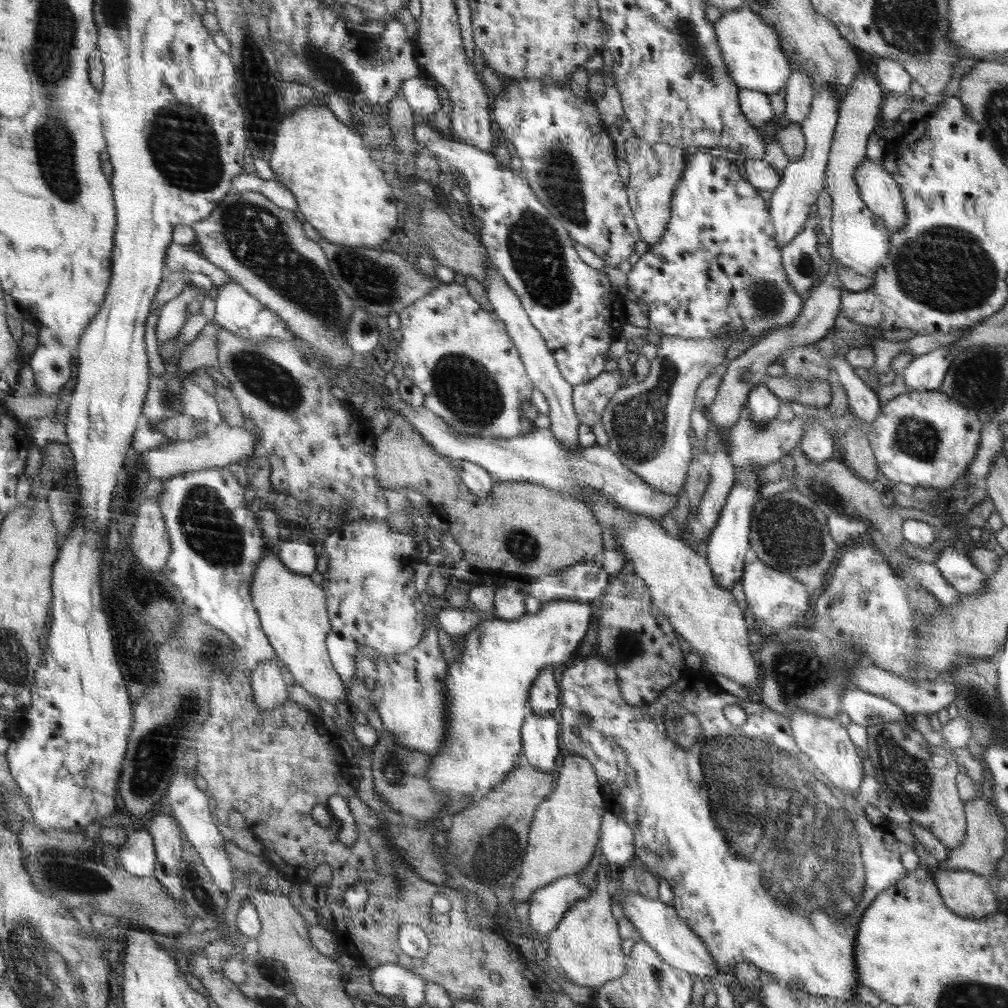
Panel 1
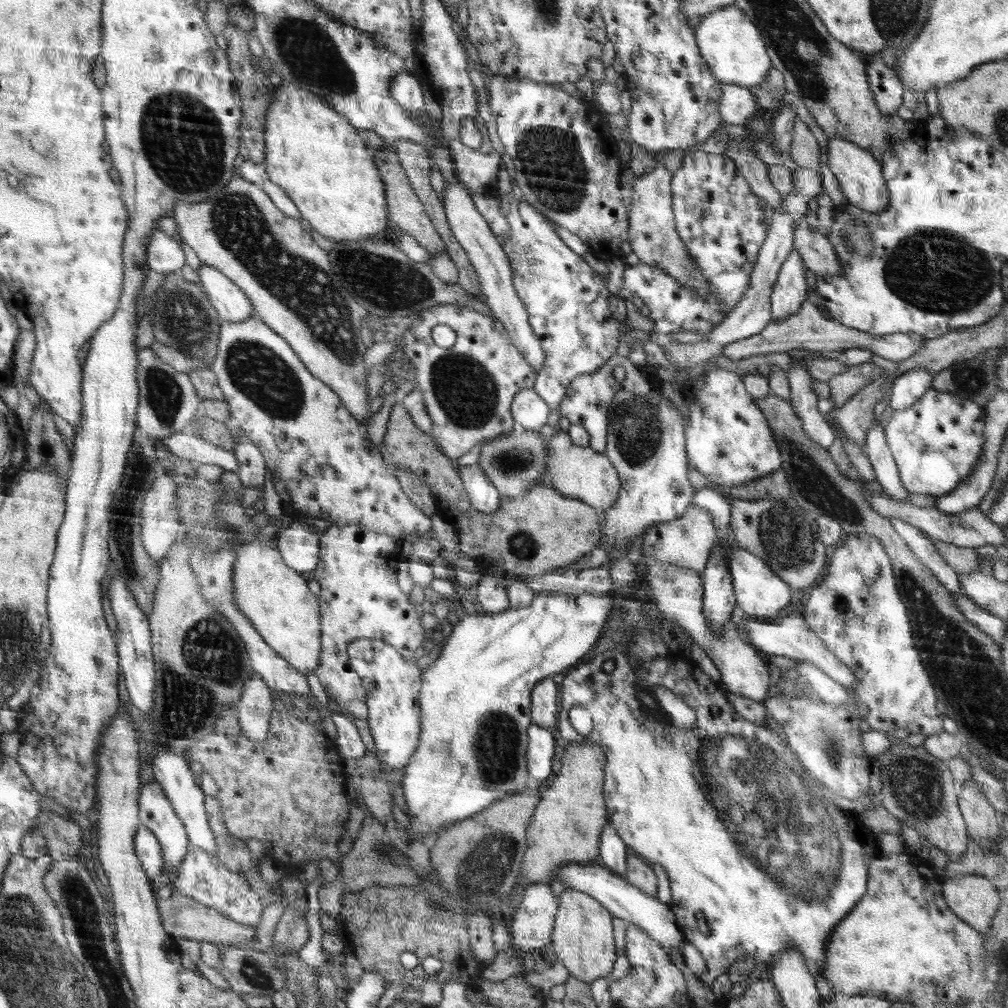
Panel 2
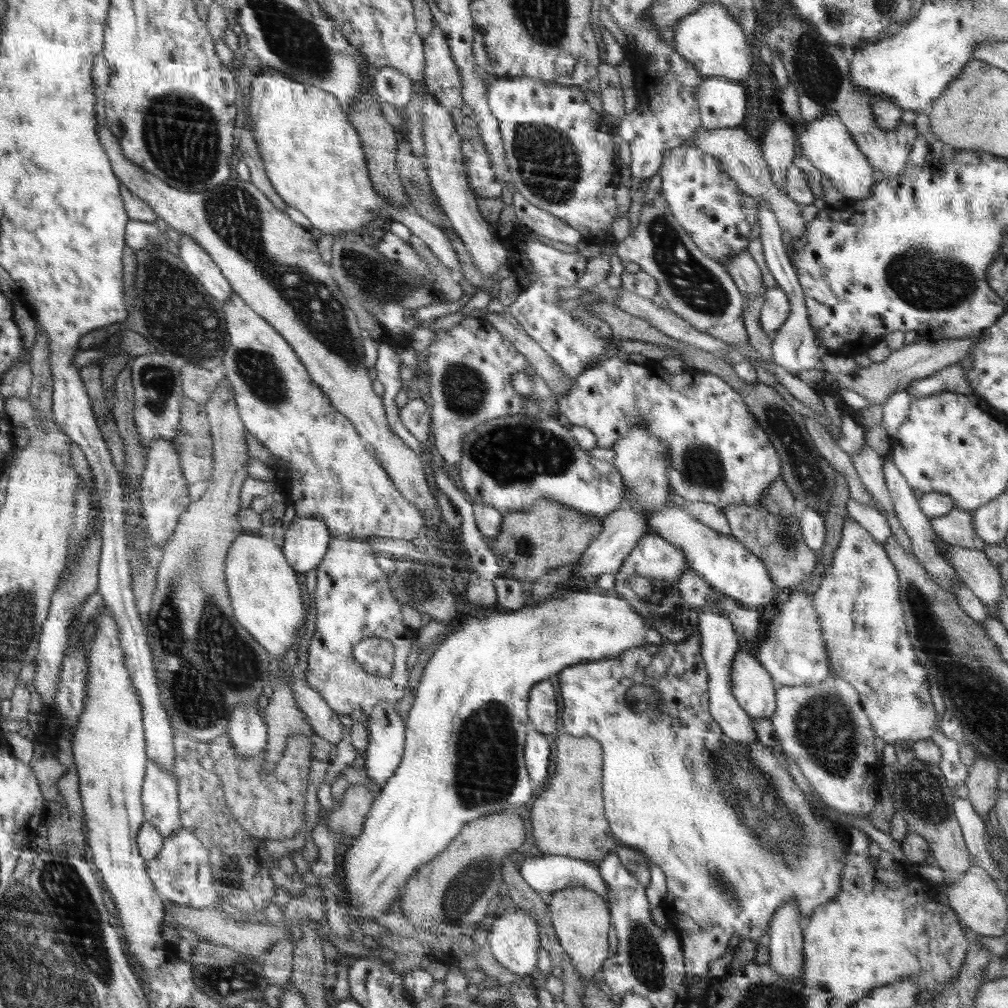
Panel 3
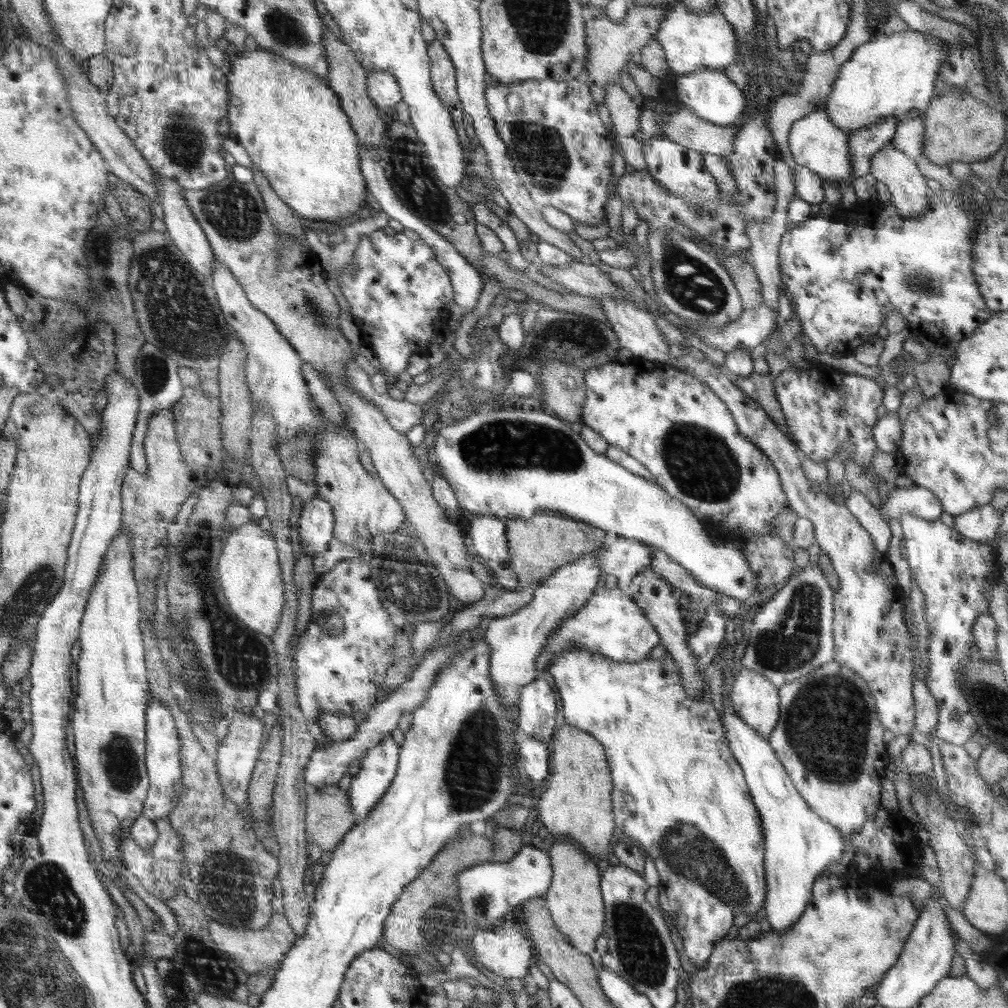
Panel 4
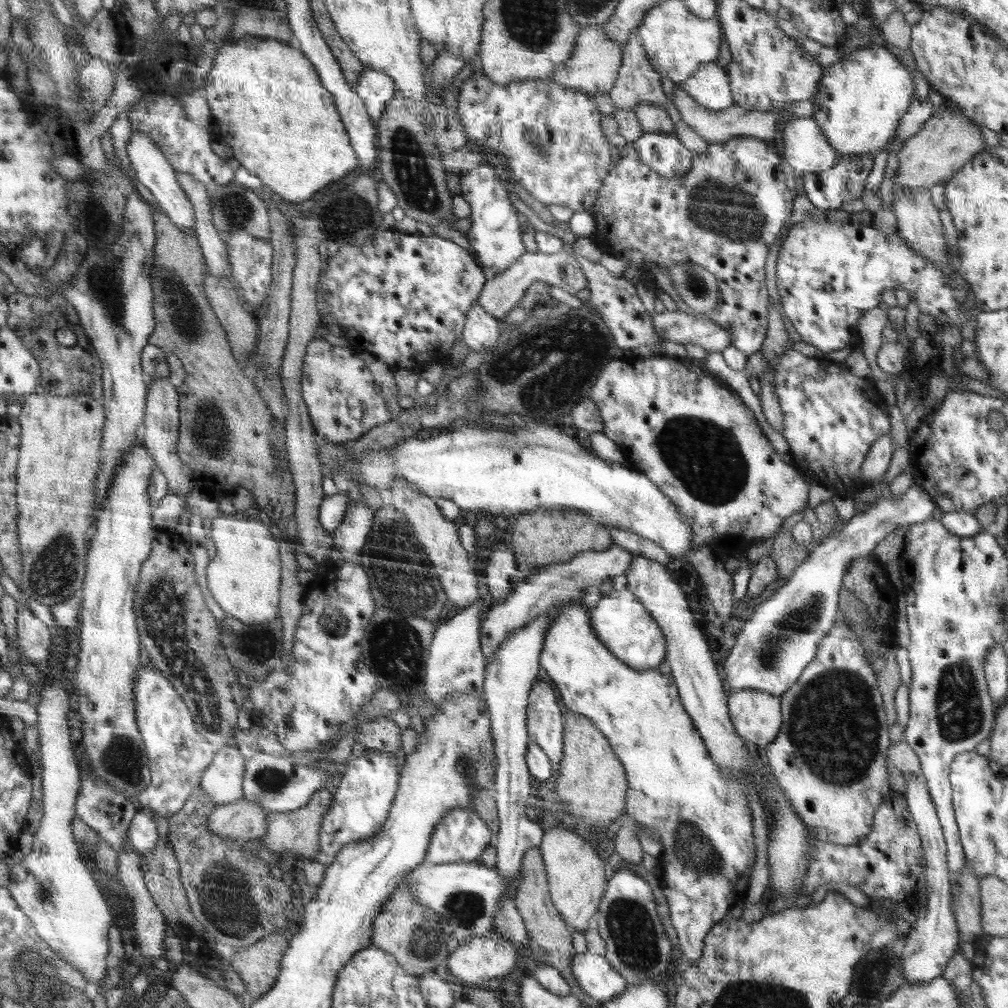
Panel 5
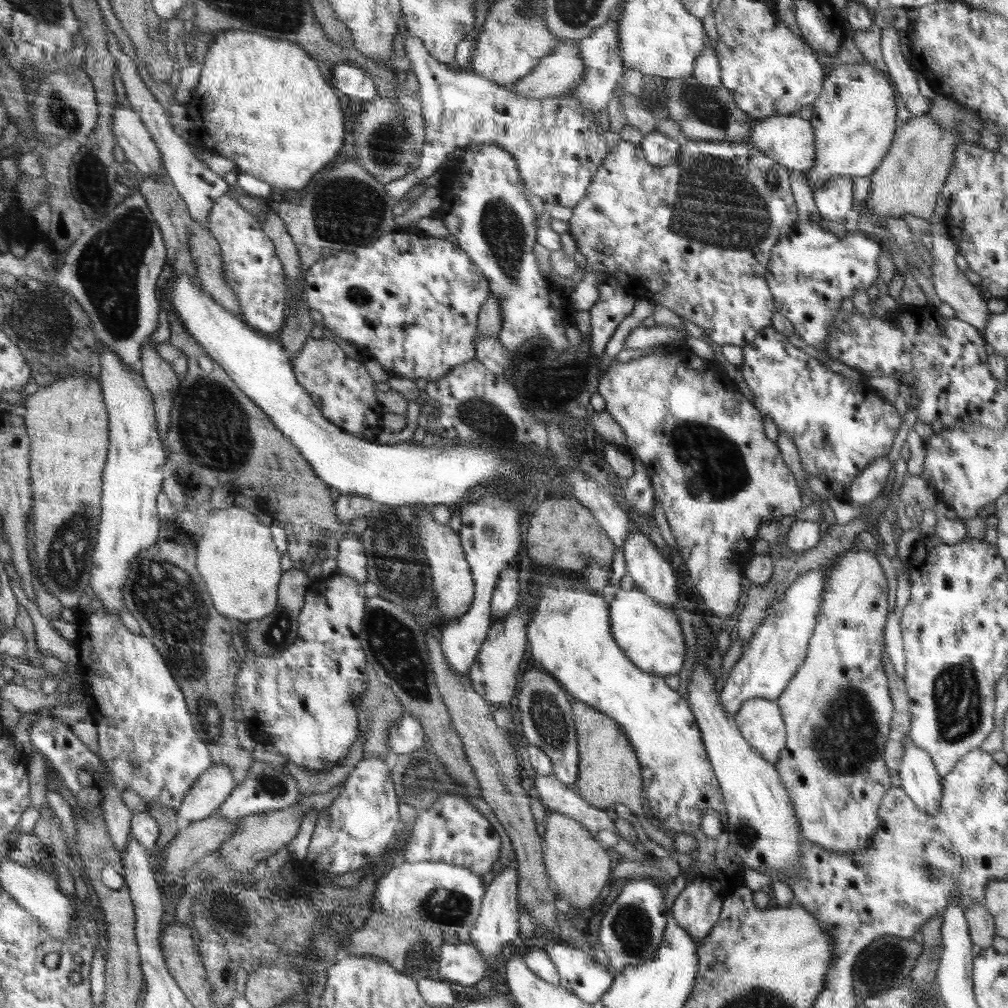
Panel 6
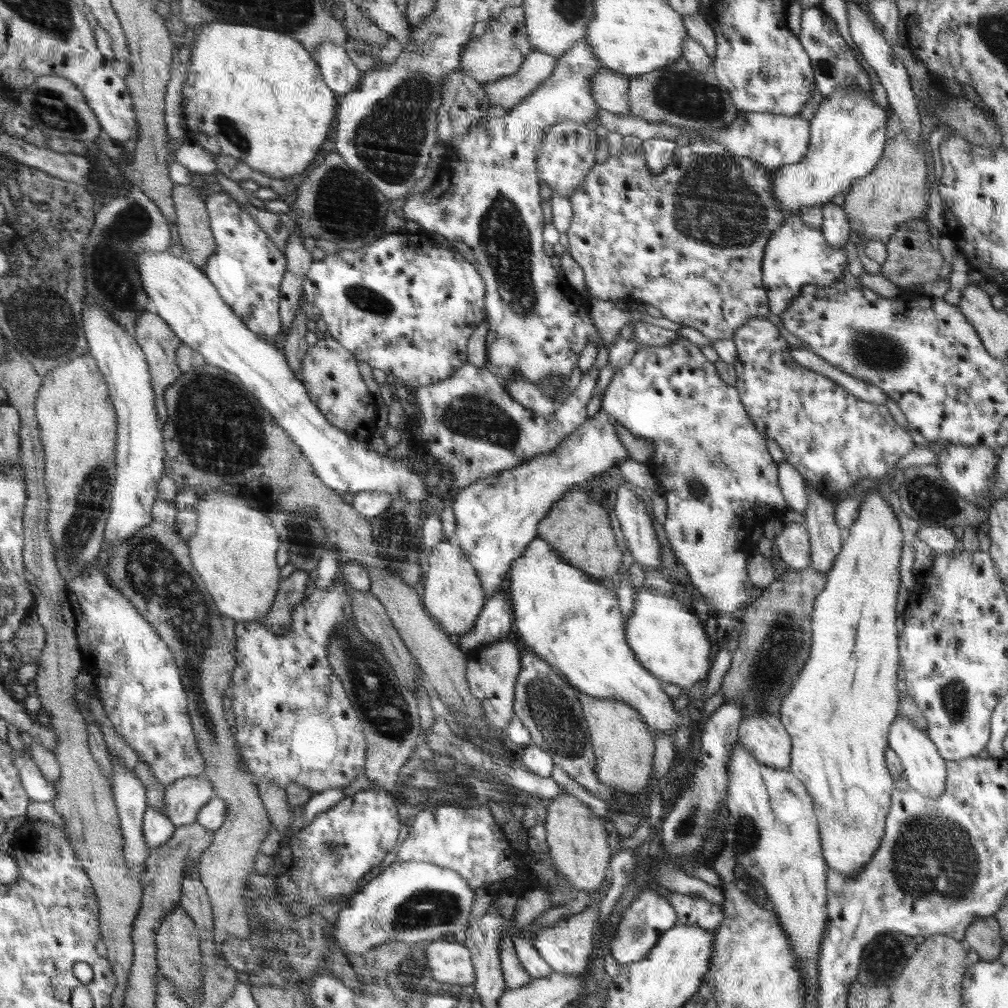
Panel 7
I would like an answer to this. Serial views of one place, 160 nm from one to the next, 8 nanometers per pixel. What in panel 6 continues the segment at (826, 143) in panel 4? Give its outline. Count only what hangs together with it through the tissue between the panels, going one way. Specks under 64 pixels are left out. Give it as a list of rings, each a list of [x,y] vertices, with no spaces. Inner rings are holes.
[[[798,114],[756,119],[747,136],[747,142],[753,143],[787,169],[806,172],[816,166],[816,134],[810,121],[802,119]]]

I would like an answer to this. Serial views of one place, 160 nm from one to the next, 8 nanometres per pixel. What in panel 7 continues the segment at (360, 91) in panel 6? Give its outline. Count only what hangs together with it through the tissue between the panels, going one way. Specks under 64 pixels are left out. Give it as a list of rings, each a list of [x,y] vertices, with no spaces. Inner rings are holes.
[[[325,42],[312,56],[319,63],[324,81],[342,96],[361,85],[363,72],[356,67],[344,46]]]

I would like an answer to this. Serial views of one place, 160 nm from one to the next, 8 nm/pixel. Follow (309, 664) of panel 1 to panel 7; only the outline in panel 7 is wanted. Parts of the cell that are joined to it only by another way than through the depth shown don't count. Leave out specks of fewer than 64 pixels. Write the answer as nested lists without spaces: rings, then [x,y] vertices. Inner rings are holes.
[[[220,489],[200,497],[196,506],[196,532],[189,547],[194,566],[213,594],[217,609],[235,621],[253,621],[266,616],[277,596],[280,565],[277,562],[278,538],[270,520],[248,506],[243,498],[232,498]]]

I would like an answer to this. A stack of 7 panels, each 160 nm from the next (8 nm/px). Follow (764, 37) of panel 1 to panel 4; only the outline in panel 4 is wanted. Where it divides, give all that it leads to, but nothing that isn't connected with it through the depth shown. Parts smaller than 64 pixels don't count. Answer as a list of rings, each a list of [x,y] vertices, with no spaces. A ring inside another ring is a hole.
[[[674,2],[674,6],[665,12],[653,41],[662,47],[666,62],[674,75],[685,75],[706,68],[724,68],[730,62],[738,60],[733,23],[728,24],[728,21],[716,7],[706,14],[696,14],[684,4]]]

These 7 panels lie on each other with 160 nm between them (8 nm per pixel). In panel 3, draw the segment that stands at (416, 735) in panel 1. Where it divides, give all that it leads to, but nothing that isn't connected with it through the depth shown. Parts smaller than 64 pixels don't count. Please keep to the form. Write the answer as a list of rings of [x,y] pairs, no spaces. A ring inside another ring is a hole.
[[[366,637],[354,649],[358,662],[374,677],[389,677],[395,664],[395,647],[380,637]],[[380,701],[373,709],[373,716],[366,722],[369,728],[369,743],[366,750],[366,776],[383,787],[403,761],[404,722],[394,714],[397,702]]]

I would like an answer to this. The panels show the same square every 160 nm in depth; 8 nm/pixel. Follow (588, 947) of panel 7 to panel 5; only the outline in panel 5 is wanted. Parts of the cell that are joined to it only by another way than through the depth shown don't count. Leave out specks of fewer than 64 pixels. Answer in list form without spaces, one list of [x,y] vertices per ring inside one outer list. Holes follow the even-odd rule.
[[[590,951],[578,953],[572,962],[572,971],[585,993],[598,1002],[610,1002],[628,989],[626,979],[613,969],[612,963],[604,955]]]

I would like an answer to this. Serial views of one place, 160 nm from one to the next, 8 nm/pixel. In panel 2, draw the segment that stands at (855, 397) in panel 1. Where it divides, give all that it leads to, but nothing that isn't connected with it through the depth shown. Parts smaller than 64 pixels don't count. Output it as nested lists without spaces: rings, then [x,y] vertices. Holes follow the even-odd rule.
[[[874,418],[872,427],[868,431],[864,451],[876,475],[877,488],[879,488],[880,494],[886,494],[900,502],[907,502],[909,490],[903,485],[888,447],[885,430],[880,427],[880,422]]]

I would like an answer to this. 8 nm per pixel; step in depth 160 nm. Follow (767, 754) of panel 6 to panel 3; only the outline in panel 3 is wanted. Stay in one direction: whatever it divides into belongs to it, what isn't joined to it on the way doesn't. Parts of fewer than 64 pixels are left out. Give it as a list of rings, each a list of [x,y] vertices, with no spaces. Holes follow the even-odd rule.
[[[749,650],[737,651],[733,660],[733,695],[749,717],[771,718],[777,700],[774,700],[773,676],[761,666]]]

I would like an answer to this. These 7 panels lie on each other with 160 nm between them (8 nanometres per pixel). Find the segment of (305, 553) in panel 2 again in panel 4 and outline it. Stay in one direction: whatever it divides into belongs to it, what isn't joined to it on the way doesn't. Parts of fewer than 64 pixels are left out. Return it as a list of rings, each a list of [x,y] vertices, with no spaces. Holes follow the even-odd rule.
[[[316,497],[304,502],[298,519],[298,536],[303,552],[313,557],[324,552],[334,539],[334,526],[336,516],[326,499]]]

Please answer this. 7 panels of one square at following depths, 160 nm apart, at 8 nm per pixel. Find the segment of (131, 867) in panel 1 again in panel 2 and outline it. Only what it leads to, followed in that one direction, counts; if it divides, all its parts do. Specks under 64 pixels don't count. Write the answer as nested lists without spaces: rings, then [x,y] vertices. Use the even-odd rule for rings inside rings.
[[[142,825],[136,834],[136,853],[141,859],[141,866],[145,874],[150,878],[162,874],[164,869],[164,851],[161,849],[161,843],[158,842],[157,835]]]

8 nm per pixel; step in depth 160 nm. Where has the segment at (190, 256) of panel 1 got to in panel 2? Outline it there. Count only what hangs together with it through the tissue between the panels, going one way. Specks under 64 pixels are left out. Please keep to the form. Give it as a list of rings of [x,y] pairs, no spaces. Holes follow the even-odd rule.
[[[160,227],[148,247],[148,263],[154,272],[174,272],[185,265],[181,241],[164,233]]]

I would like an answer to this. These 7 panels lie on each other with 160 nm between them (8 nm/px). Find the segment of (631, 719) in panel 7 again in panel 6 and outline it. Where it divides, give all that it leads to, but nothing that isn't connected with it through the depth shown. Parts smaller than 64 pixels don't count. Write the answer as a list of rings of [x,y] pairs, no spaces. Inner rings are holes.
[[[576,700],[573,707],[577,723],[577,745],[580,747],[580,777],[571,785],[572,788],[592,806],[604,811],[608,807],[624,804],[634,815],[640,815],[644,810],[644,779],[641,763],[629,738],[626,738],[618,723],[603,712]]]

